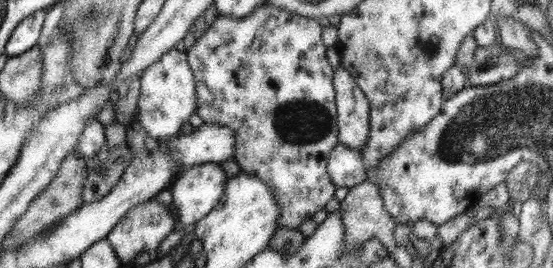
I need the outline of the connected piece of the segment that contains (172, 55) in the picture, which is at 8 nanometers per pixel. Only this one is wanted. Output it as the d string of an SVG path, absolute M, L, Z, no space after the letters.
M174 48L162 58L147 68L139 77L141 82L140 97L135 114L136 120L142 124L147 136L151 136L161 145L166 140L172 140L180 134L182 124L188 121L196 112L197 98L195 78L187 61L186 51Z

